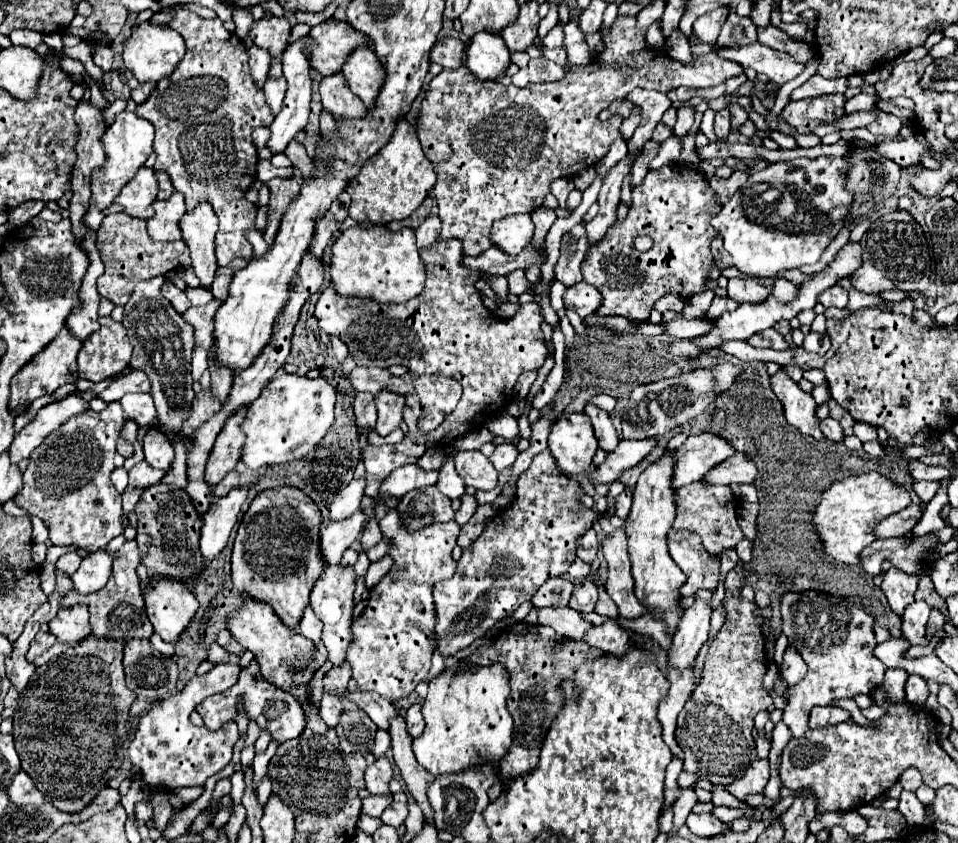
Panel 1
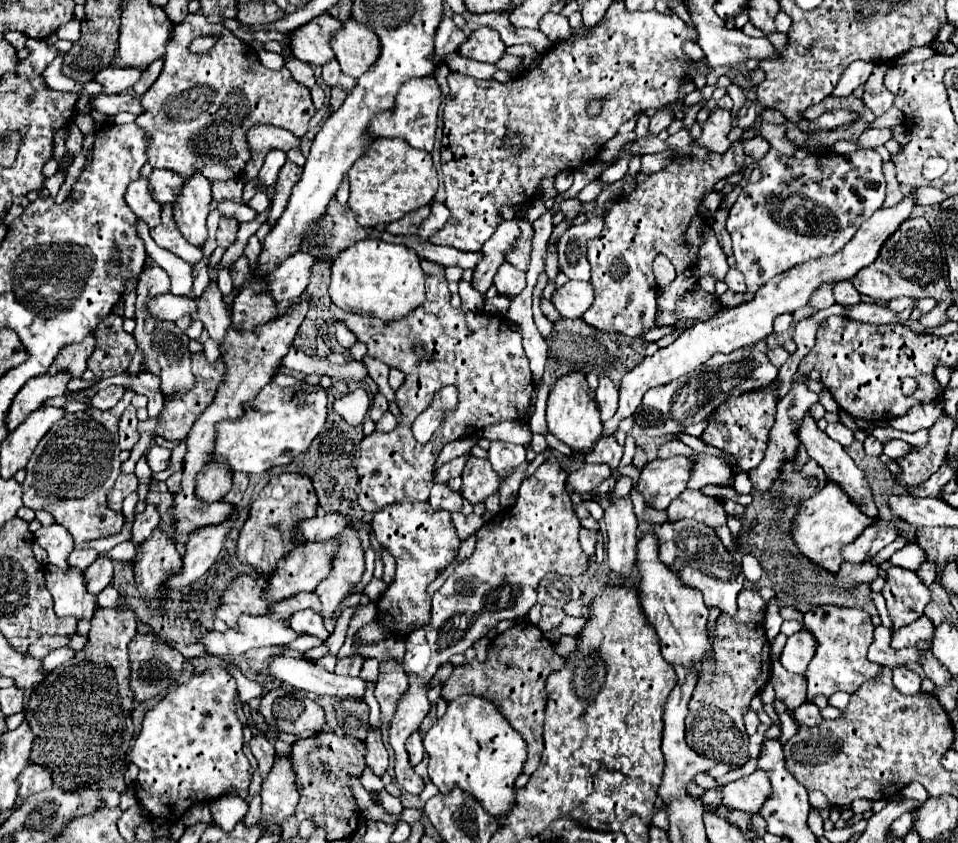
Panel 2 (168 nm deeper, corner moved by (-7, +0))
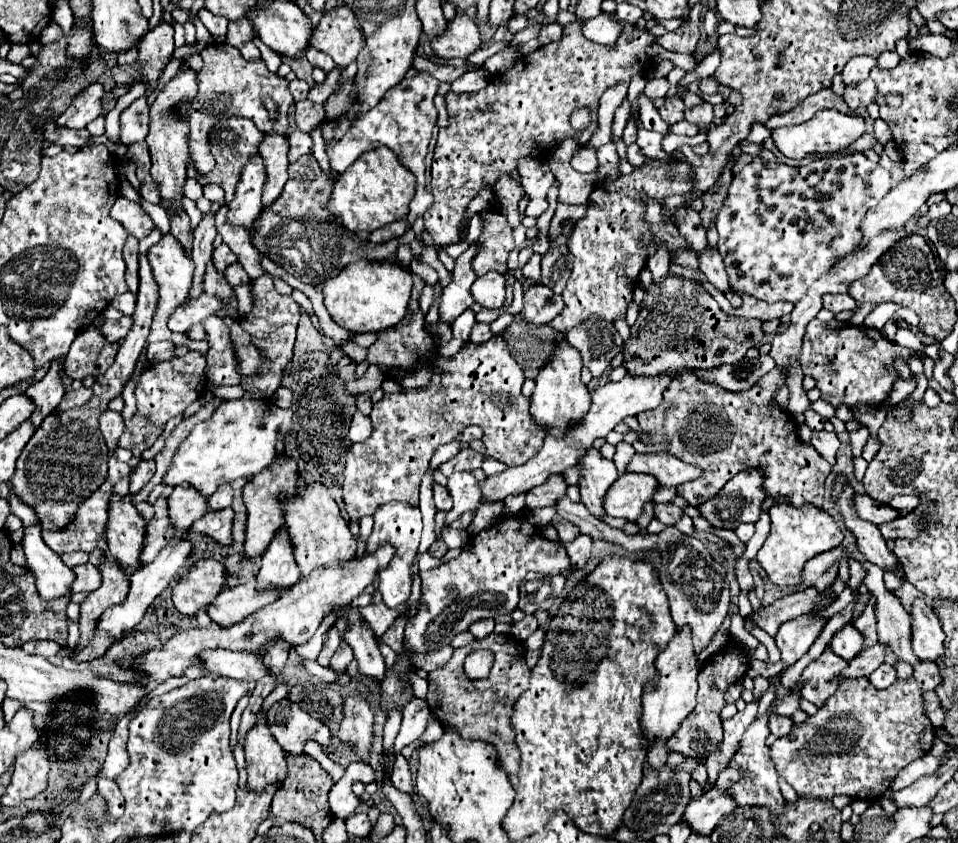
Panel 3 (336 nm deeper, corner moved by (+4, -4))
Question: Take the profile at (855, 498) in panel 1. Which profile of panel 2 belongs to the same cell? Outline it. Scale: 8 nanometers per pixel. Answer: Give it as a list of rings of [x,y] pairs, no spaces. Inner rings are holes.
[[[827,482],[827,486],[815,494],[813,498],[807,498],[799,504],[797,516],[791,522],[791,538],[805,558],[813,560],[817,566],[825,568],[827,572],[837,572],[841,566],[841,546],[853,542],[867,526],[869,518],[861,514],[857,504],[849,502],[847,494],[833,482]]]

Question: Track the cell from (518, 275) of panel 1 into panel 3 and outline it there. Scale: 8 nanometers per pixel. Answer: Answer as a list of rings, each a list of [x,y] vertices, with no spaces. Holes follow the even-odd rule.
[[[484,274],[478,276],[476,282],[472,284],[472,296],[478,304],[484,308],[500,308],[504,298],[506,298],[506,288],[504,288],[504,274]]]

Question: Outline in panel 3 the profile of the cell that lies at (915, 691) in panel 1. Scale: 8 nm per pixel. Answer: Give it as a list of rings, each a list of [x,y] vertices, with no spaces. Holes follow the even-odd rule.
[[[880,664],[880,666],[868,676],[868,680],[870,680],[876,688],[886,688],[886,686],[890,686],[890,684],[894,684],[894,682],[898,680],[896,668],[890,666],[890,664]]]

